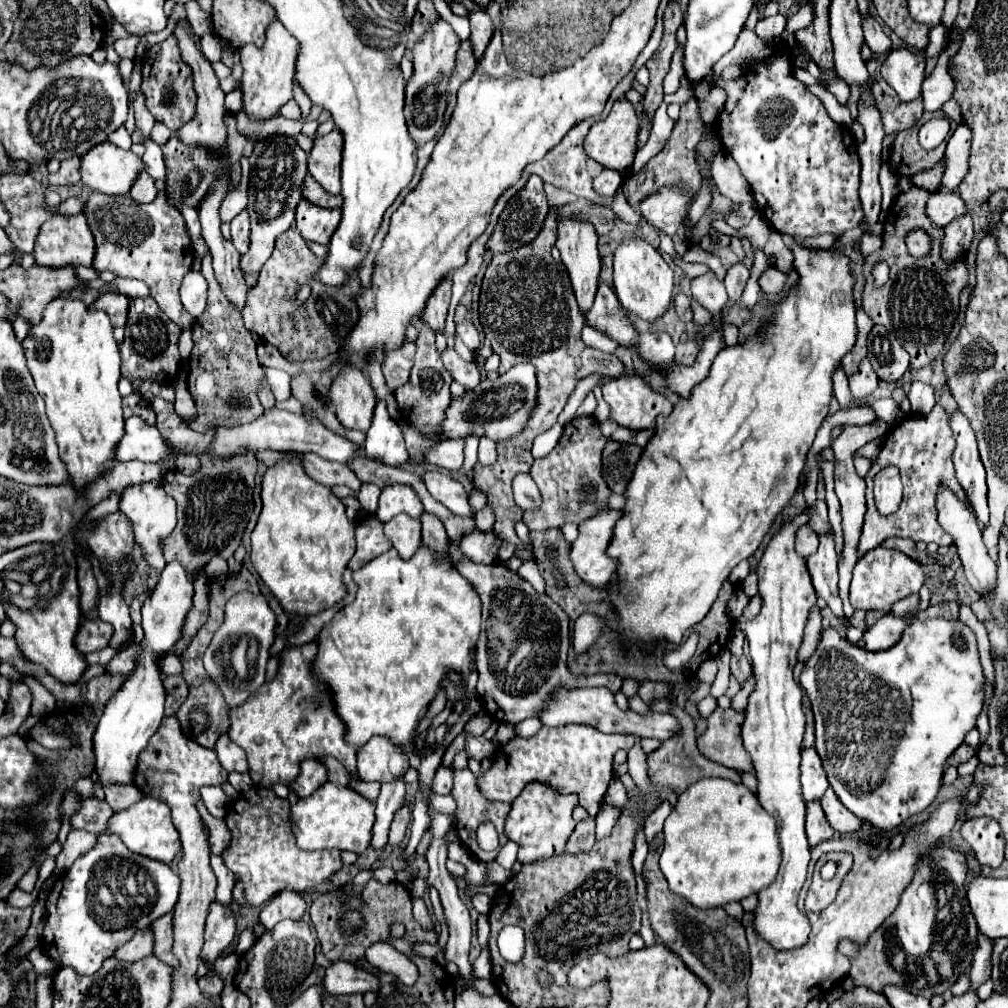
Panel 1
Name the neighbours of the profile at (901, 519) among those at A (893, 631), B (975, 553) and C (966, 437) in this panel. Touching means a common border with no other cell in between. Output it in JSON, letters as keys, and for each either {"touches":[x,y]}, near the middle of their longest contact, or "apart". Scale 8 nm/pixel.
{"A":"apart","B":{"touches":[937,509]},"C":{"touches":[953,463]}}

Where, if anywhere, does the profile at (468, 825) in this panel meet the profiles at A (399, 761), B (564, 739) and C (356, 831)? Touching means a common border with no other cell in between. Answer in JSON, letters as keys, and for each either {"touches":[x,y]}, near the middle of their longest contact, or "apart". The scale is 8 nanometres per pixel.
{"A":"apart","B":{"touches":[489,799]},"C":"apart"}

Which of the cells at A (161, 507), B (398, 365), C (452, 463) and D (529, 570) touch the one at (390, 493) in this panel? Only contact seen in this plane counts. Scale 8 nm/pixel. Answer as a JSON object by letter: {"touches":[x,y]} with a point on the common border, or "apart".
{"A":"apart","B":"apart","C":"apart","D":"apart"}

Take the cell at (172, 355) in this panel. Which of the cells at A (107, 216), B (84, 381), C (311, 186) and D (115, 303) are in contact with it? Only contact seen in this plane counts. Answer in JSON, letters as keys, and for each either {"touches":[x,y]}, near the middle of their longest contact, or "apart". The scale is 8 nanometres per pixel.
{"A":{"touches":[165,313]},"B":{"touches":[120,359]},"C":"apart","D":{"touches":[127,313]}}

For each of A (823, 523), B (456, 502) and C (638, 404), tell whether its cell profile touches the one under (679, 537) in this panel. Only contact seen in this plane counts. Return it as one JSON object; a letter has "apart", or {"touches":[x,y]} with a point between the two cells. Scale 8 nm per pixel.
{"A":"apart","B":"apart","C":{"touches":[663,416]}}

